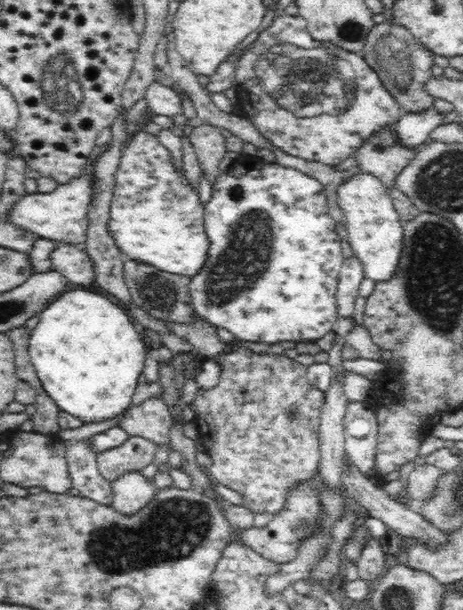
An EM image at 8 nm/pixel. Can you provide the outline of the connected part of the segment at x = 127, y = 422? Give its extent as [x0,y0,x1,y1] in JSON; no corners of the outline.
[117,398,172,444]

